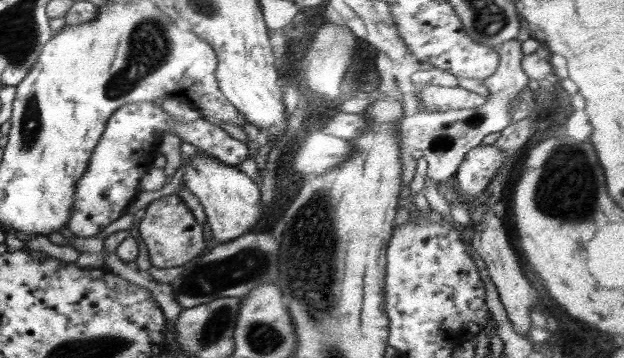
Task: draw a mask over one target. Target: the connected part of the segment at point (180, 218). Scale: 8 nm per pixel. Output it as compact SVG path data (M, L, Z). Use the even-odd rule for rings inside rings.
M164 196L150 202L138 229L148 248L151 264L158 269L183 266L210 247L205 241L203 226L196 222L194 214L177 196Z

